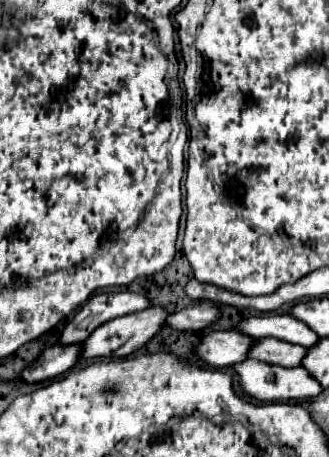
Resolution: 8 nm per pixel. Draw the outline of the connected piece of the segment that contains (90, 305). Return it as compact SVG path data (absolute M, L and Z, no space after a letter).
M129 291L93 295L81 305L81 309L65 325L59 337L59 345L83 343L91 335L91 331L95 331L105 321L133 313L133 311L141 311L147 307L149 307L149 301L143 295L129 293Z

